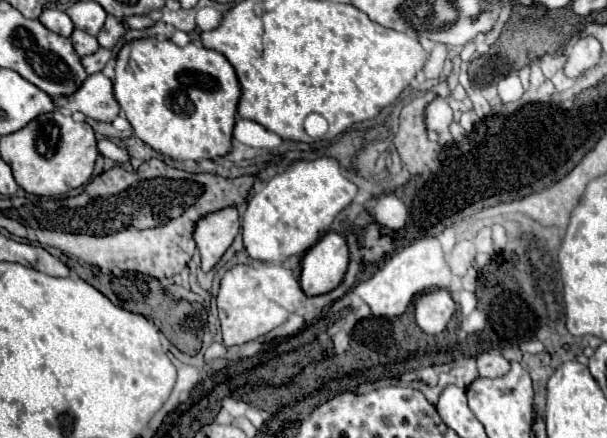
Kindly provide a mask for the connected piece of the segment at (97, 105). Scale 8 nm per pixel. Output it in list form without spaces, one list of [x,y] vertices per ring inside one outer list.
[[[102,73],[88,75],[88,79],[82,83],[82,87],[78,87],[78,91],[74,91],[74,95],[52,97],[52,101],[56,107],[82,111],[86,117],[106,123],[110,123],[120,113],[112,93],[112,81]]]

